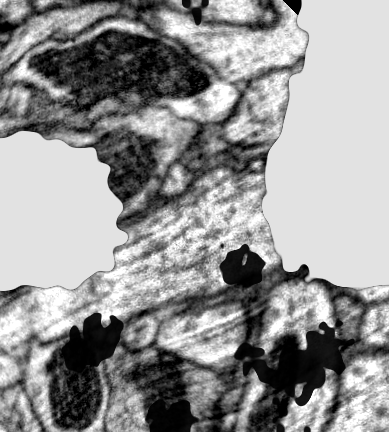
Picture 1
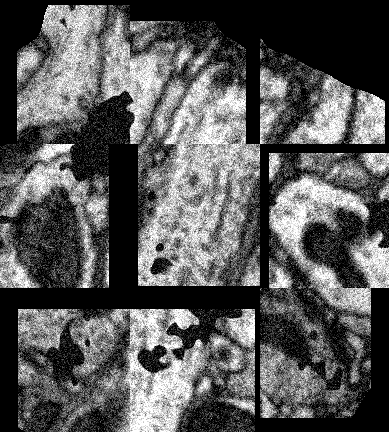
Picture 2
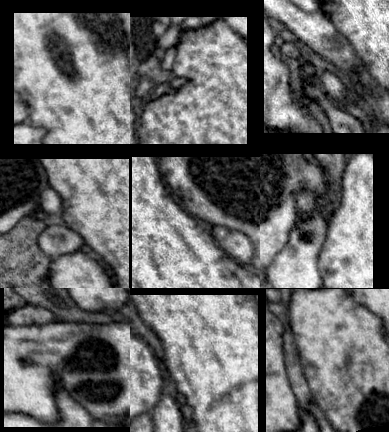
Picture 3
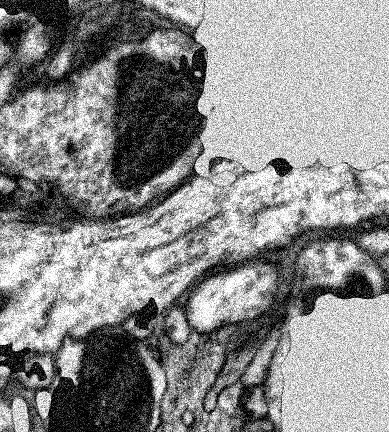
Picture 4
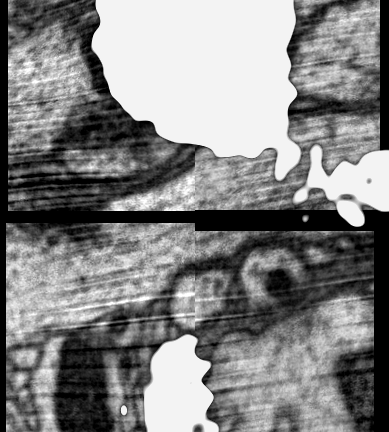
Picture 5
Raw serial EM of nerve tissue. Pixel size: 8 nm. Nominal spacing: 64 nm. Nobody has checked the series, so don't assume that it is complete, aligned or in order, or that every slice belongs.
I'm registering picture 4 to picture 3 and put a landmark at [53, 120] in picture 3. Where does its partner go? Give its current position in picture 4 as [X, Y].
[57, 323]

